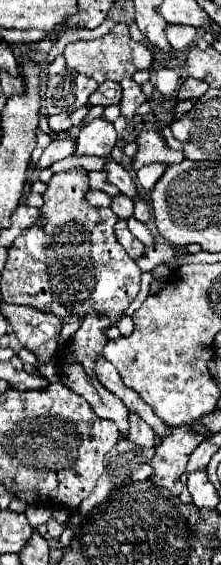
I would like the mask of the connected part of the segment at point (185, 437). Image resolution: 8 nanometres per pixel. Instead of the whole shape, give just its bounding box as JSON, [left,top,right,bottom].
[151,426,205,494]

